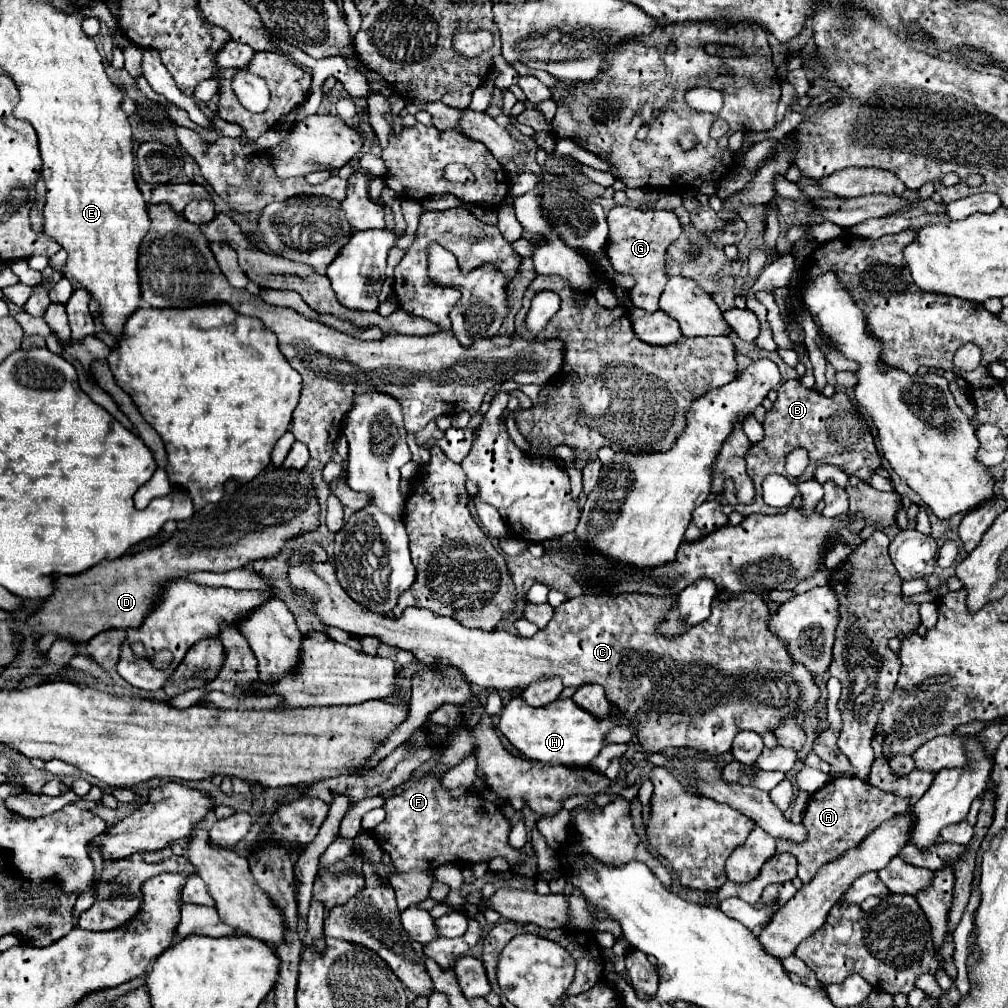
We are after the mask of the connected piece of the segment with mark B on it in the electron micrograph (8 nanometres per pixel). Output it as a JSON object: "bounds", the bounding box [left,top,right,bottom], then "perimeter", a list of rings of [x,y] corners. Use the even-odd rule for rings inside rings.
{"bounds":[728,379,882,515],"perimeter":[[[790,379],[780,385],[778,399],[774,403],[774,409],[766,413],[764,421],[764,439],[758,445],[752,445],[750,453],[746,455],[746,471],[754,483],[756,495],[750,505],[742,505],[738,501],[728,501],[744,515],[750,513],[778,513],[784,509],[768,507],[762,501],[762,481],[770,473],[782,473],[786,465],[786,455],[794,449],[806,449],[810,457],[810,465],[804,471],[804,477],[788,477],[790,483],[798,485],[802,481],[814,479],[814,471],[818,465],[834,465],[840,471],[844,471],[848,477],[856,475],[858,479],[864,479],[870,483],[870,477],[876,473],[878,467],[882,467],[878,449],[874,445],[874,437],[870,433],[870,427],[862,413],[850,403],[850,397],[844,391],[838,391],[834,397],[824,397],[820,391],[806,389],[800,379]]]}

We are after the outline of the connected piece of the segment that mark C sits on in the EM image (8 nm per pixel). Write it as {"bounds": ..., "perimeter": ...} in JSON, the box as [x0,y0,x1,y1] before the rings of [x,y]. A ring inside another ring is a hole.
{"bounds":[288,547,818,757],"perimeter":[[[324,547],[306,553],[296,551],[288,567],[292,587],[316,599],[314,613],[322,619],[322,623],[338,627],[356,637],[376,635],[386,645],[410,651],[424,665],[456,667],[462,673],[464,681],[472,685],[496,691],[510,691],[514,687],[528,687],[532,681],[540,677],[552,677],[552,675],[560,675],[566,687],[582,687],[588,683],[602,685],[606,691],[606,699],[614,707],[614,713],[620,713],[620,717],[636,729],[634,733],[638,737],[638,743],[650,753],[692,747],[696,751],[704,751],[716,757],[730,751],[732,739],[738,731],[748,729],[760,735],[772,731],[782,721],[784,715],[798,711],[798,697],[800,697],[800,715],[806,715],[818,703],[818,687],[810,671],[804,669],[802,663],[796,663],[786,643],[780,641],[780,637],[768,629],[770,613],[756,593],[734,595],[728,591],[720,591],[714,597],[712,615],[700,625],[690,627],[688,633],[672,641],[656,633],[656,623],[666,615],[670,605],[676,601],[674,595],[662,599],[640,593],[618,597],[584,593],[556,607],[554,617],[546,629],[538,631],[530,639],[522,639],[506,631],[488,633],[480,629],[468,629],[462,627],[452,617],[442,617],[420,607],[408,607],[400,617],[374,613],[358,605],[354,599],[350,599],[350,595],[340,587],[334,563],[328,559]]]}

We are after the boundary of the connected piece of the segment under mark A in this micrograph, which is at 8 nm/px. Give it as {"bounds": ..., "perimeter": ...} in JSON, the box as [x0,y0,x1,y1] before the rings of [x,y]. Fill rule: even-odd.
{"bounds":[776,777,910,883],"perimeter":[[[854,777],[832,779],[824,789],[816,791],[808,799],[808,807],[806,807],[804,821],[802,821],[802,825],[808,829],[808,839],[804,843],[788,843],[788,841],[778,839],[776,855],[780,855],[782,851],[794,851],[798,859],[798,867],[806,869],[806,883],[808,883],[824,863],[860,845],[864,835],[872,833],[882,821],[892,819],[898,813],[904,813],[908,809],[908,803],[910,801],[904,797],[884,793]]]}

